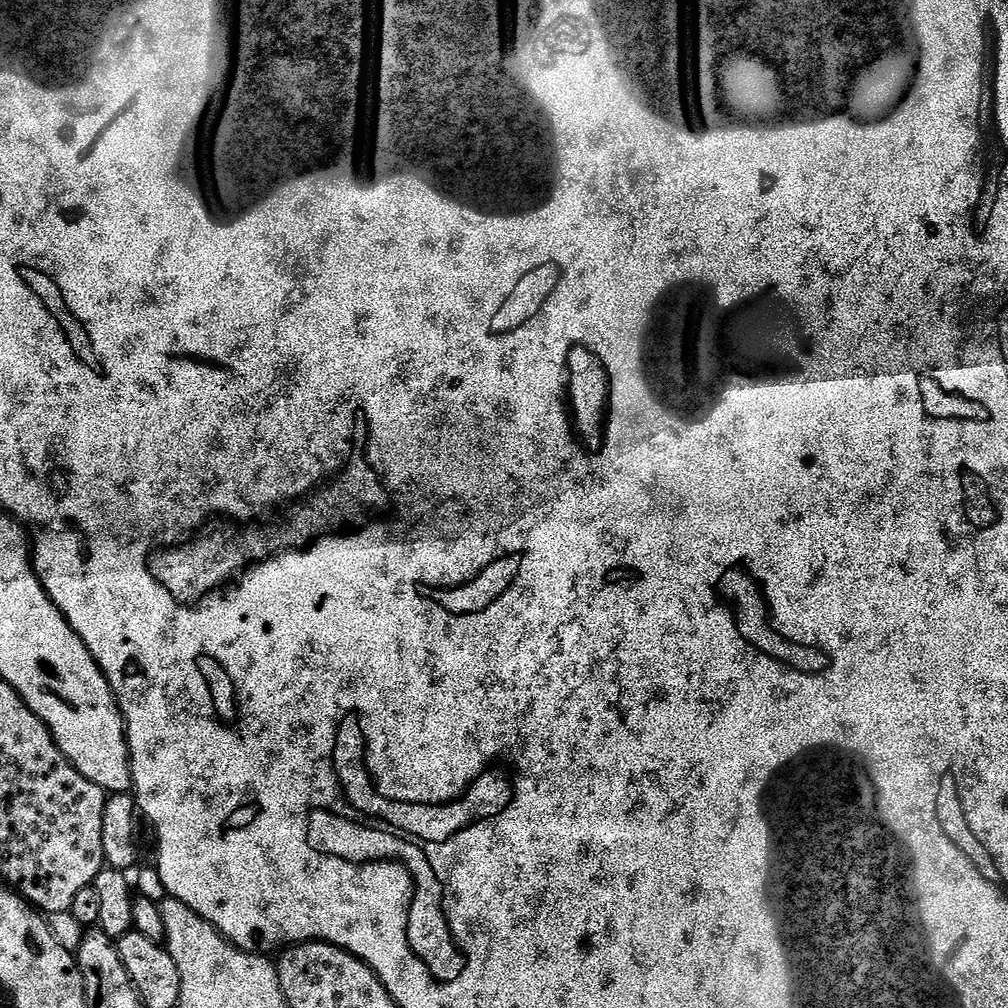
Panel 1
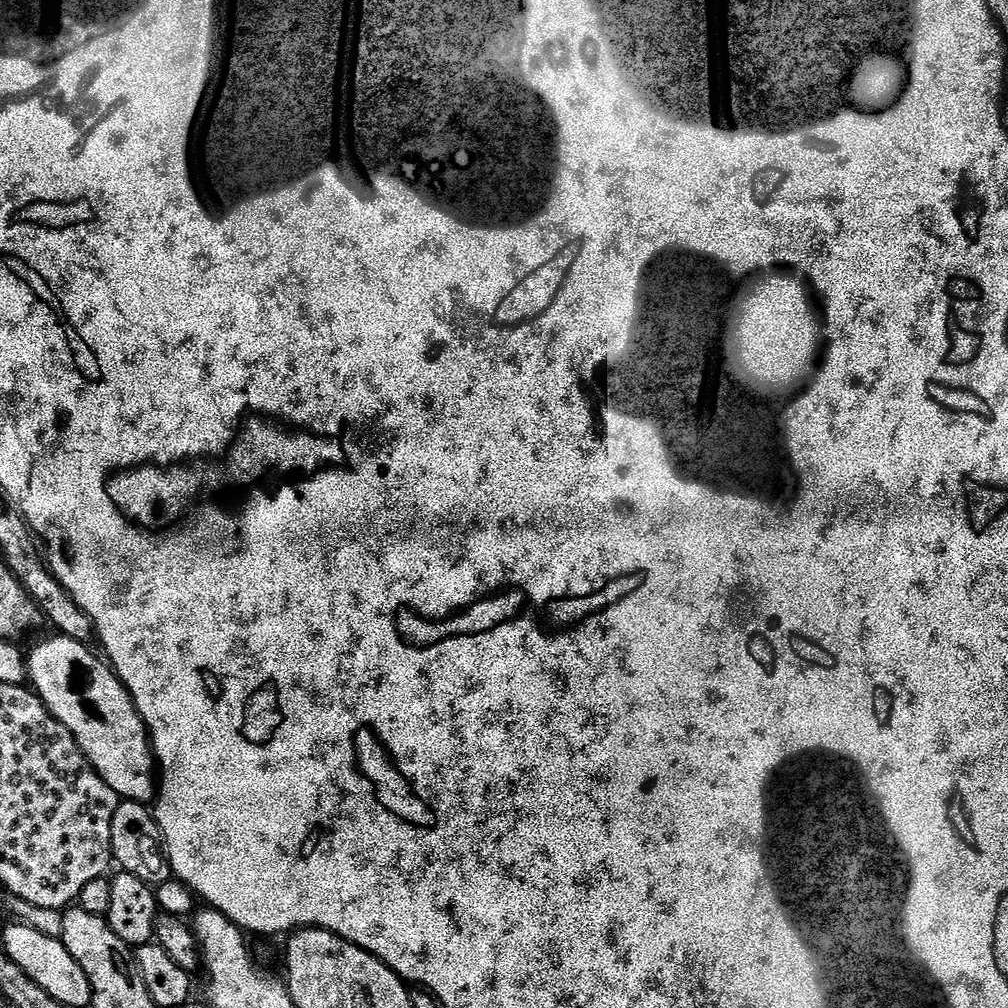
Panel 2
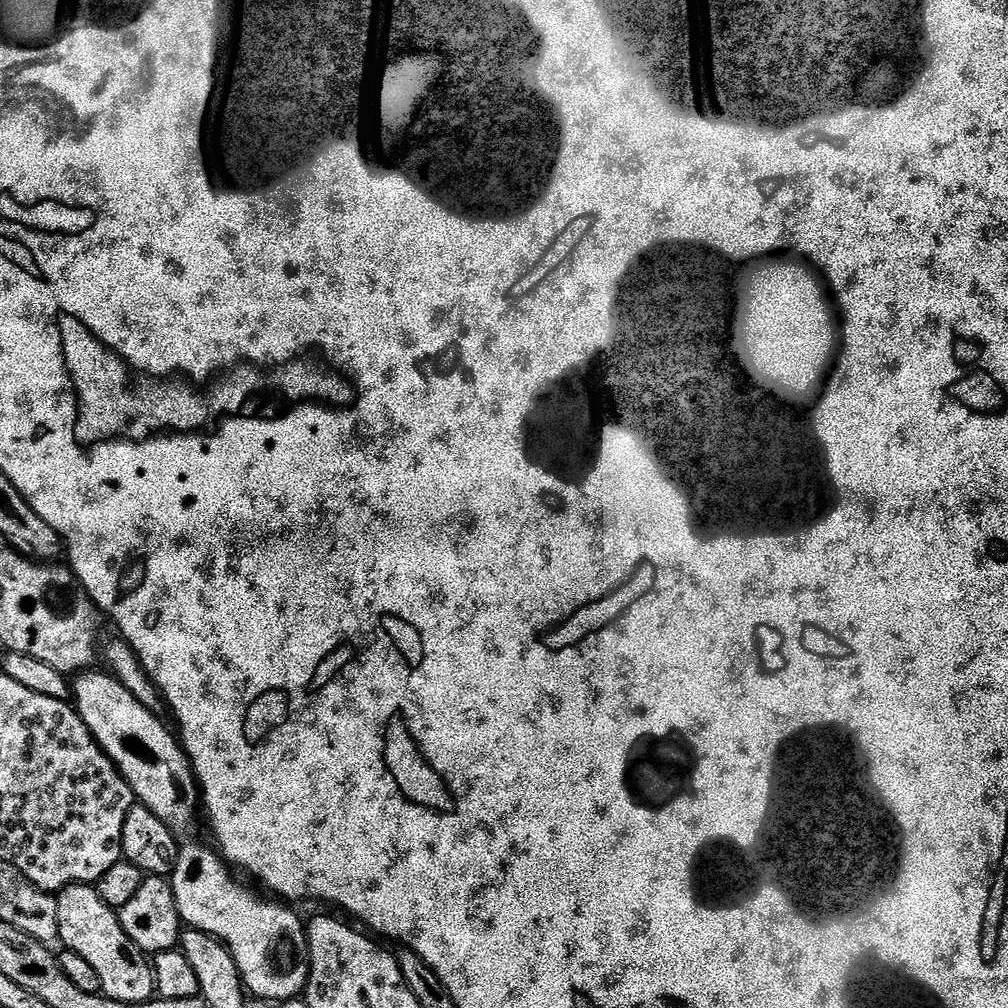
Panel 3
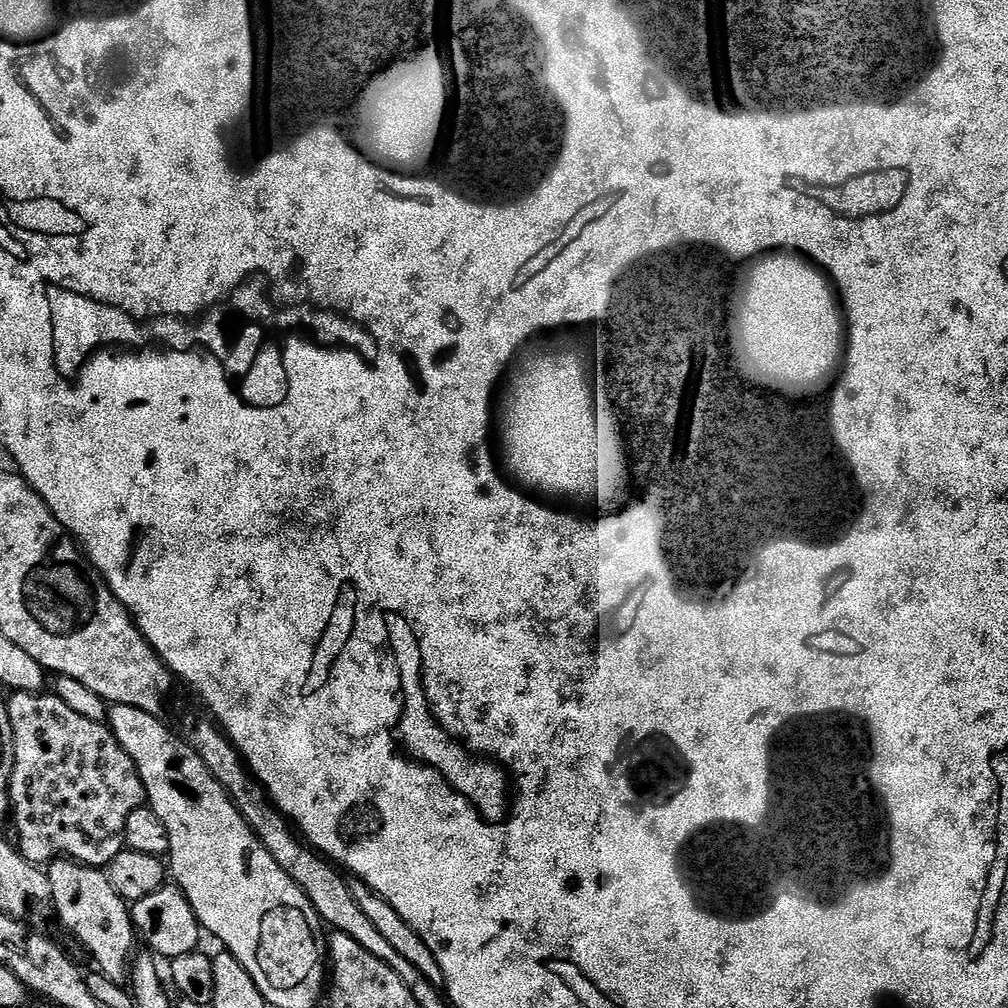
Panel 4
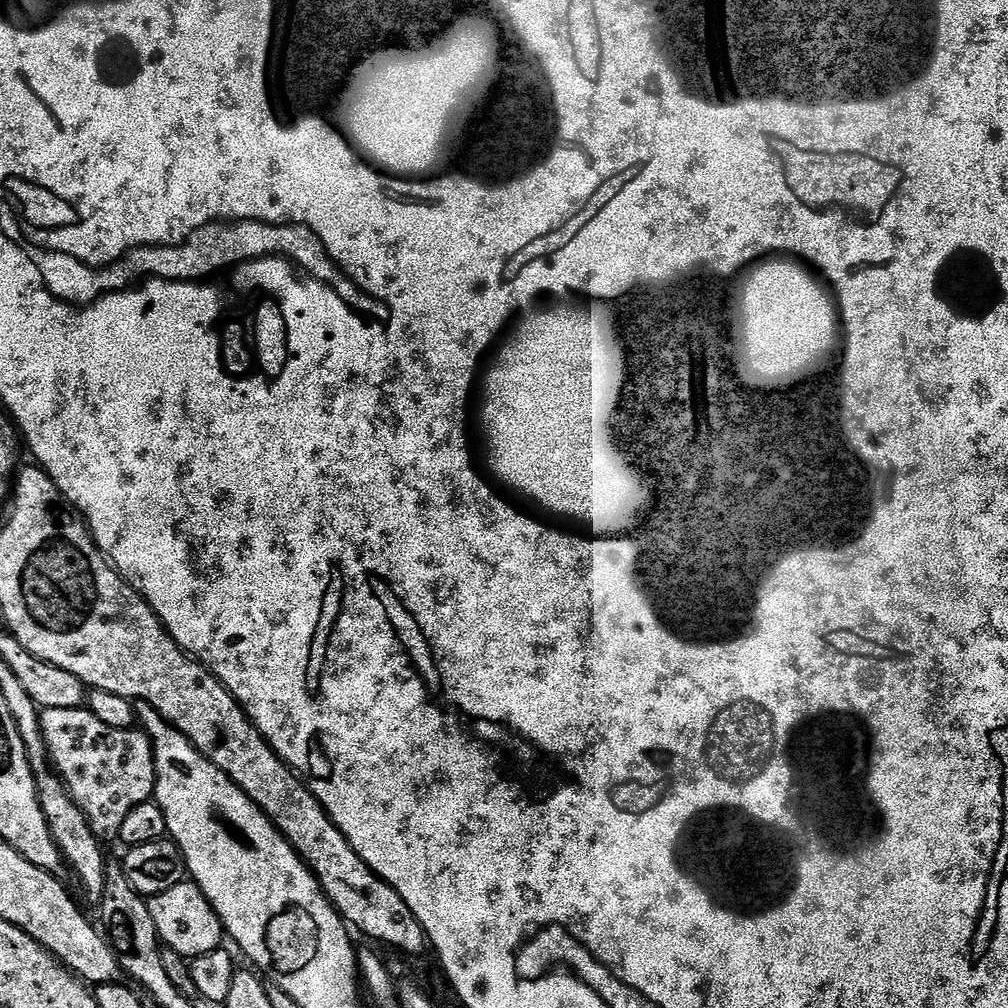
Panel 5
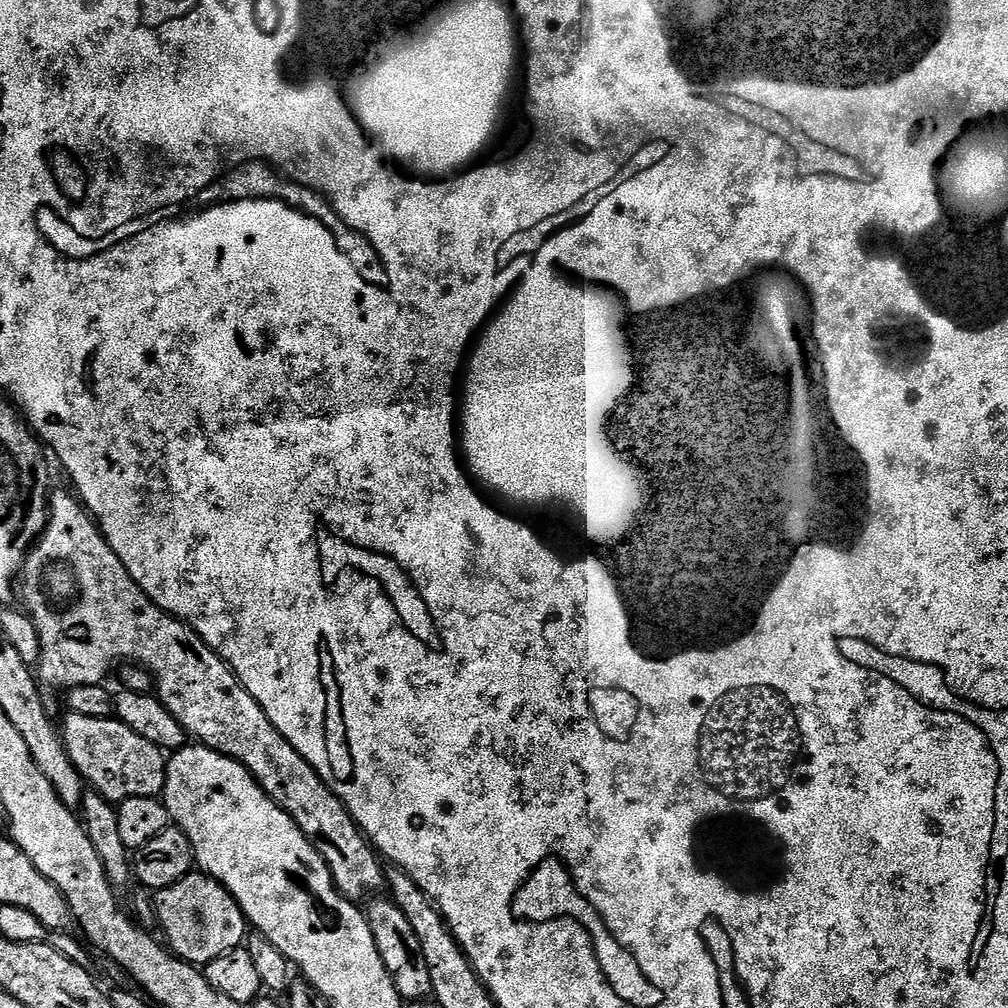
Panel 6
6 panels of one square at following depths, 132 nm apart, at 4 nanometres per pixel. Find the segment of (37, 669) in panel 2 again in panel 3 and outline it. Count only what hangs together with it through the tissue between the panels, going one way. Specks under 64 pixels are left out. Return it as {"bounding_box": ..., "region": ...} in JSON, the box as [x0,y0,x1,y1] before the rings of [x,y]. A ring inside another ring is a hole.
{"bounding_box":[75,670,202,834],"region":[[[88,670],[75,677],[76,713],[82,718],[82,722],[86,722],[98,746],[112,759],[116,769],[124,775],[126,782],[132,788],[133,797],[143,807],[158,814],[158,818],[166,822],[170,831],[177,834],[190,831],[196,824],[196,812],[198,816],[198,809],[202,804],[202,793],[197,785],[192,763],[181,748],[177,733],[171,727],[168,729],[160,716],[150,714],[150,710],[146,710],[146,706],[142,706],[142,702],[138,702],[138,698],[134,698],[134,694],[130,694],[130,690],[126,690],[126,686],[122,686],[122,682],[118,682],[115,676],[104,670],[96,671]]]}

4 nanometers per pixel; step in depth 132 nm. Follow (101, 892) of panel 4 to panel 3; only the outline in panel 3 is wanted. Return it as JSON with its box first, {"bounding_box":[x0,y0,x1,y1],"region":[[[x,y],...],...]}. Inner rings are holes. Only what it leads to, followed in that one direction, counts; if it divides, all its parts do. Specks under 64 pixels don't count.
{"bounding_box":[56,884,156,1006],"region":[[[71,884],[56,896],[59,943],[83,958],[98,973],[100,992],[126,1006],[142,1006],[156,992],[156,973],[151,959],[122,930],[117,909],[106,906],[91,884]]]}

